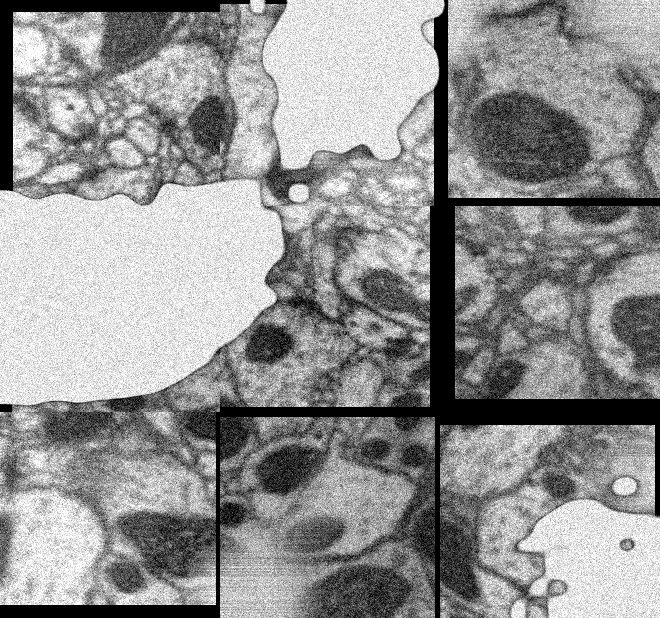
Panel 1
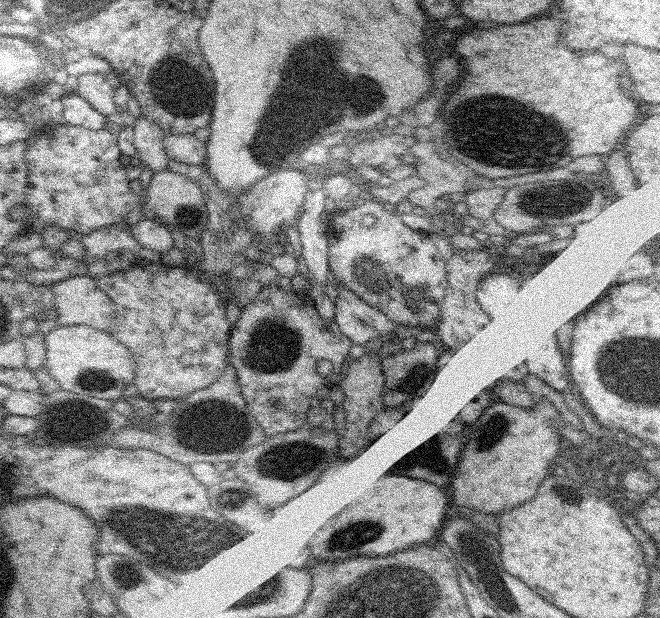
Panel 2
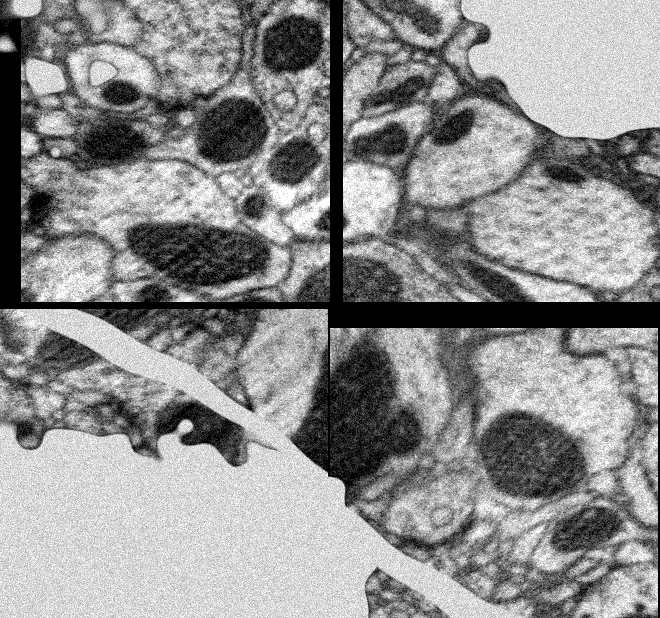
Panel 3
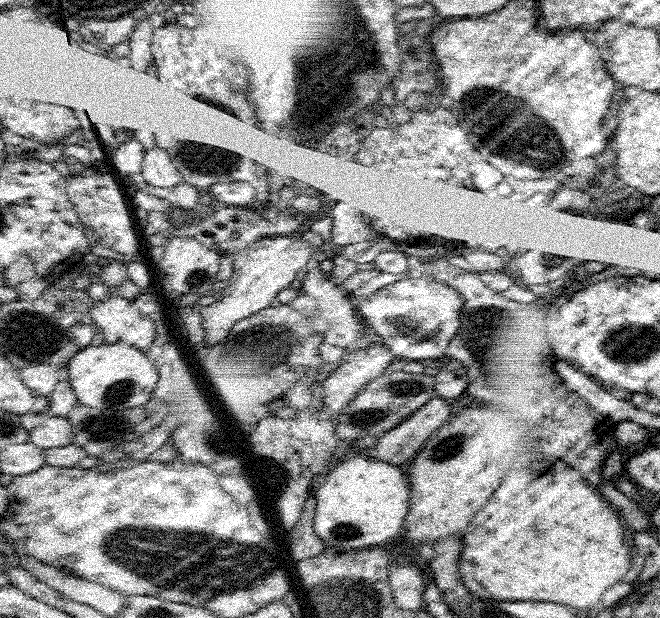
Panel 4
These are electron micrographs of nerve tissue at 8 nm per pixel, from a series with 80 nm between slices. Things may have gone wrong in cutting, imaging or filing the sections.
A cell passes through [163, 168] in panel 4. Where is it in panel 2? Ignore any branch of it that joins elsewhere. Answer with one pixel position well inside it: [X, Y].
[149, 138]

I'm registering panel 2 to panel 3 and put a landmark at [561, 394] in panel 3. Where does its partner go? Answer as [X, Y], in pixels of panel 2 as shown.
[553, 86]

